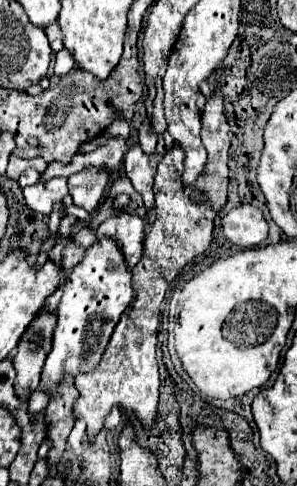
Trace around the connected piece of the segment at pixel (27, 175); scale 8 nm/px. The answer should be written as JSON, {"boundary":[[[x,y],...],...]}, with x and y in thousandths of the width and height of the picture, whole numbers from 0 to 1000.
{"boundary":[[[101,346],[84,350],[61,366],[61,377],[67,385],[81,387],[88,383],[114,381],[128,374],[138,356],[125,350]]]}

